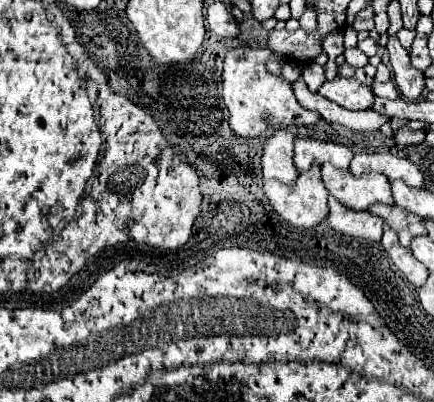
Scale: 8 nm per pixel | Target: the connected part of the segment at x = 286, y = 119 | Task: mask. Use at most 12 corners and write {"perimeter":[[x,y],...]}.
{"perimeter":[[269,48],[227,52],[222,98],[231,130],[257,138],[313,126]]}

